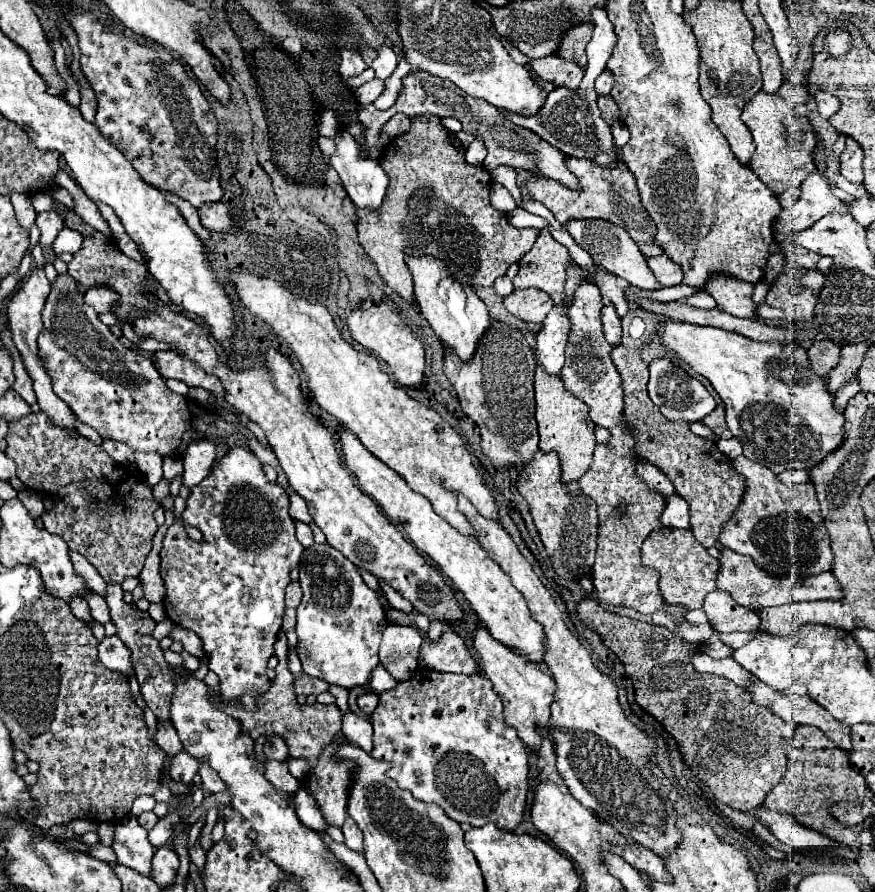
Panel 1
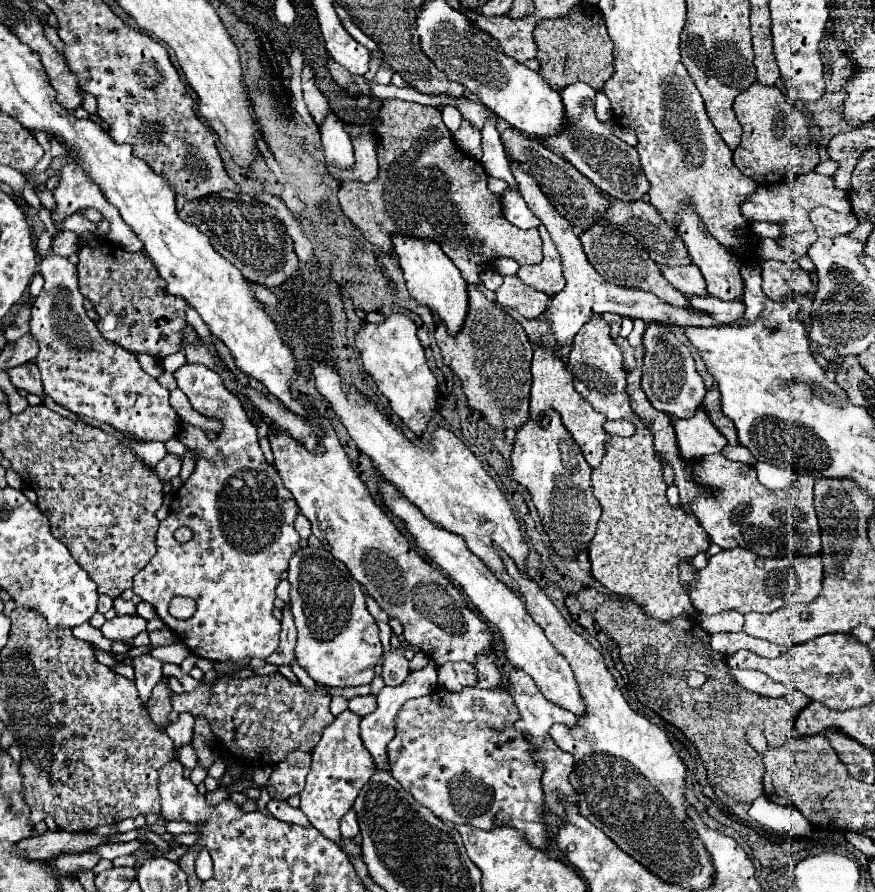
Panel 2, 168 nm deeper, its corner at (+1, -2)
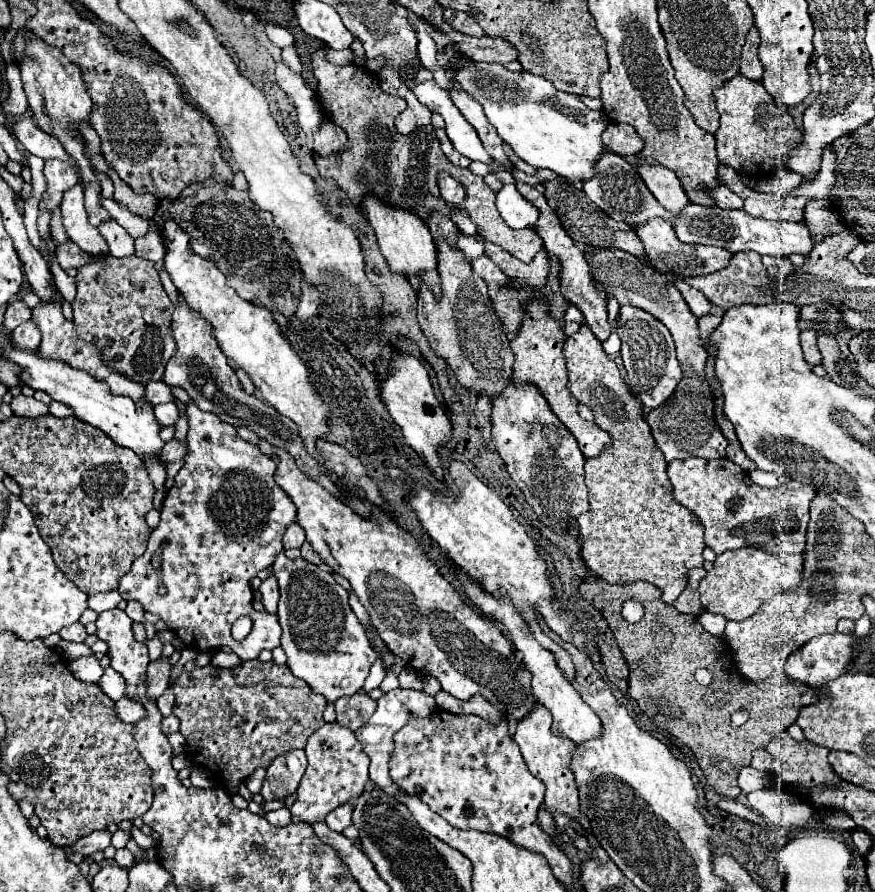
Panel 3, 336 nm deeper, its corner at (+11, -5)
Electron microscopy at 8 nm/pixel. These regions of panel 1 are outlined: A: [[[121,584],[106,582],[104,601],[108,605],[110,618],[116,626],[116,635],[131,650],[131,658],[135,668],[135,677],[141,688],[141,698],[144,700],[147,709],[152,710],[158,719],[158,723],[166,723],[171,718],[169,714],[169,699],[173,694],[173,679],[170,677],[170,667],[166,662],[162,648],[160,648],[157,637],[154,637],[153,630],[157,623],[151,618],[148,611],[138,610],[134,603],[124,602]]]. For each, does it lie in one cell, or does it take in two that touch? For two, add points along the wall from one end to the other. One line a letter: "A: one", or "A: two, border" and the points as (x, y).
A: one

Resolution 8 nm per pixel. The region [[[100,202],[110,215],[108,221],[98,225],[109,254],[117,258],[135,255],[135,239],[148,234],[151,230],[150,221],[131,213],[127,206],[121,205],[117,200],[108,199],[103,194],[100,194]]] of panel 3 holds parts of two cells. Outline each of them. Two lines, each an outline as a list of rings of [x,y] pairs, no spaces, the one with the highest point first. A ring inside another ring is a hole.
[[[100,194],[100,202],[105,211],[109,212],[110,218],[115,219],[133,239],[138,239],[151,230],[150,221],[146,217],[131,213],[127,206],[121,205],[117,200],[108,199],[107,196]]]
[[[115,219],[102,222],[98,230],[107,243],[110,255],[117,258],[135,255],[135,239]]]

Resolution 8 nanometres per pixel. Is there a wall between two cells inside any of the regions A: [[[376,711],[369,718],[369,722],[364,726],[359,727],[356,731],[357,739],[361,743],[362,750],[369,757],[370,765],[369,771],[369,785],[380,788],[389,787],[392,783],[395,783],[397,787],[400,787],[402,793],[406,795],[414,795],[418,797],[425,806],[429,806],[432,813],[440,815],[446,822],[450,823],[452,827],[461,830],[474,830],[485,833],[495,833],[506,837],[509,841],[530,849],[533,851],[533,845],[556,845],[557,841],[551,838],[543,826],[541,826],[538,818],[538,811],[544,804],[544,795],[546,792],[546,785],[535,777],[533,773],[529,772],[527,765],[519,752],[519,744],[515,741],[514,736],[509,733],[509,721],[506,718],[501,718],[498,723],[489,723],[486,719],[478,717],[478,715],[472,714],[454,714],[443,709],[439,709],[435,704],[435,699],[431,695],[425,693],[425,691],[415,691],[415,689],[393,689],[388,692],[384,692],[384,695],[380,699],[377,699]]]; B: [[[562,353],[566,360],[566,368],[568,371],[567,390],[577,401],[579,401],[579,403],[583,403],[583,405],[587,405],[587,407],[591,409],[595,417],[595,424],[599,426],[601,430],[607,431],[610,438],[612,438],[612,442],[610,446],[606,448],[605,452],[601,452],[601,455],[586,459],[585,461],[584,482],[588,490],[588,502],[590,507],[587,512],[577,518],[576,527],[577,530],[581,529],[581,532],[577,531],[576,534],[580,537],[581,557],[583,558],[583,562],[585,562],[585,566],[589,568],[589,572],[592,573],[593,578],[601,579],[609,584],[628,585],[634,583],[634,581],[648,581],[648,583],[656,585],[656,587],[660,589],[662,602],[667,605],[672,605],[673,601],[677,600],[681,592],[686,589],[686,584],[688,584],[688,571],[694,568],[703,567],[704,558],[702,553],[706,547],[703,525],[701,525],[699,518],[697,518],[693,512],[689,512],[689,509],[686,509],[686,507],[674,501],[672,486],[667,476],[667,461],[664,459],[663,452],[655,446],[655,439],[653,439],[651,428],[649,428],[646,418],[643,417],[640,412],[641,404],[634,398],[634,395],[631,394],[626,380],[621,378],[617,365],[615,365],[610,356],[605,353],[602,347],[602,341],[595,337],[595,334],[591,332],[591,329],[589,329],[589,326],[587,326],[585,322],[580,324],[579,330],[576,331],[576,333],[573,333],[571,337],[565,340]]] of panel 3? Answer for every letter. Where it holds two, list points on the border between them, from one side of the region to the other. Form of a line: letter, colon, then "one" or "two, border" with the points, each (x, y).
A: two, border (437, 709), (423, 717), (412, 717), (394, 734), (387, 761), (388, 775), (393, 782)
B: one

